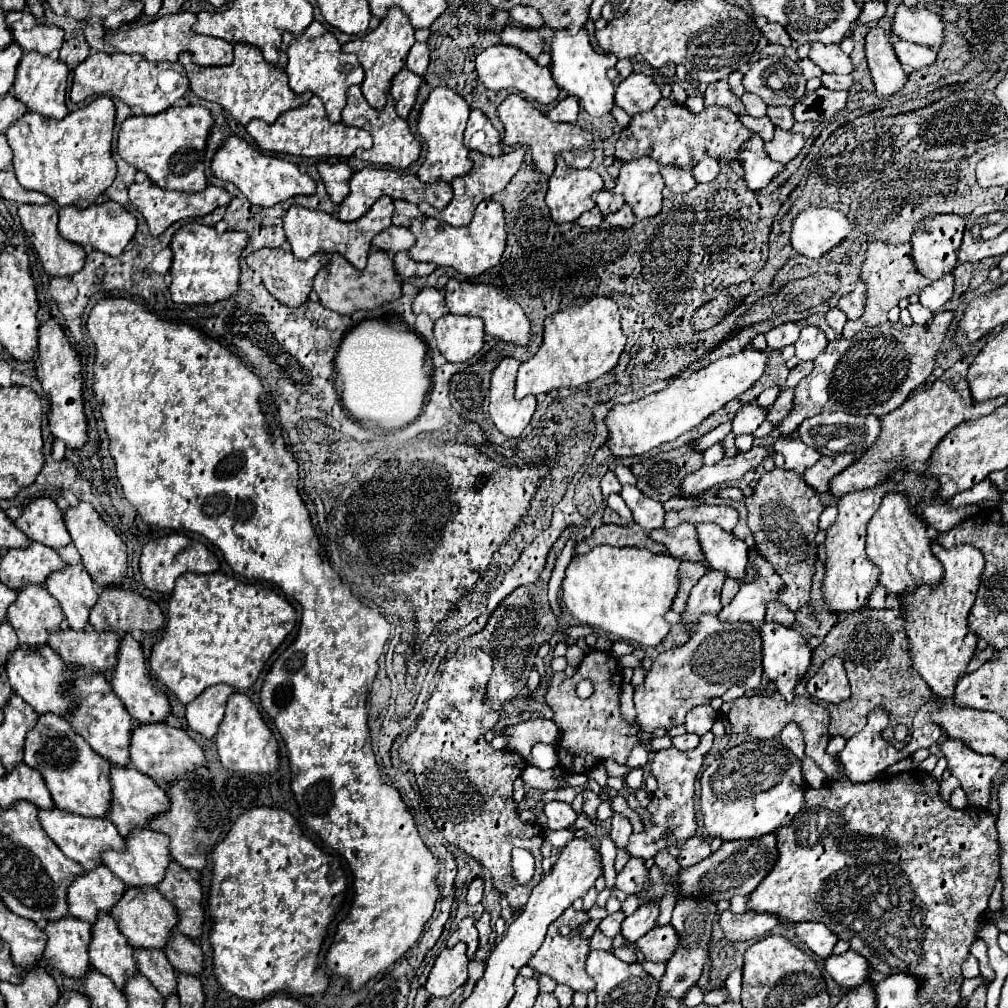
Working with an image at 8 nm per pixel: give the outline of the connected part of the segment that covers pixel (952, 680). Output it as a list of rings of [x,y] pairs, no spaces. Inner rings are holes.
[[[932,543],[932,551],[946,569],[944,581],[936,587],[922,587],[918,593],[914,591],[908,597],[902,597],[900,609],[906,621],[914,669],[928,683],[936,697],[954,699],[956,683],[960,677],[964,677],[978,645],[978,635],[968,627],[968,613],[976,599],[980,575],[984,569],[984,557],[976,547],[970,545],[944,549]]]

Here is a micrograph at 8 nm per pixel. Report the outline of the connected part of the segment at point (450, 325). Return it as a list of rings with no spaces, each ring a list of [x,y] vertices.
[[[446,313],[436,321],[434,337],[440,353],[450,363],[462,363],[484,347],[484,325],[478,317],[454,317]]]

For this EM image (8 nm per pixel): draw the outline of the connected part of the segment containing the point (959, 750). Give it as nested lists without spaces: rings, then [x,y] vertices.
[[[946,739],[940,749],[948,761],[948,769],[952,771],[952,775],[960,779],[962,789],[968,795],[968,805],[980,809],[988,807],[992,783],[998,769],[1002,767],[1002,761],[996,757],[974,753],[962,741],[954,739]]]

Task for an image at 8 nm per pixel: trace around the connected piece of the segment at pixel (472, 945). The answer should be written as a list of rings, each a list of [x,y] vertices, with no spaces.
[[[472,917],[462,919],[452,935],[454,935],[454,941],[464,941],[468,945],[468,957],[474,959],[478,949],[478,929],[474,927],[474,919]]]

